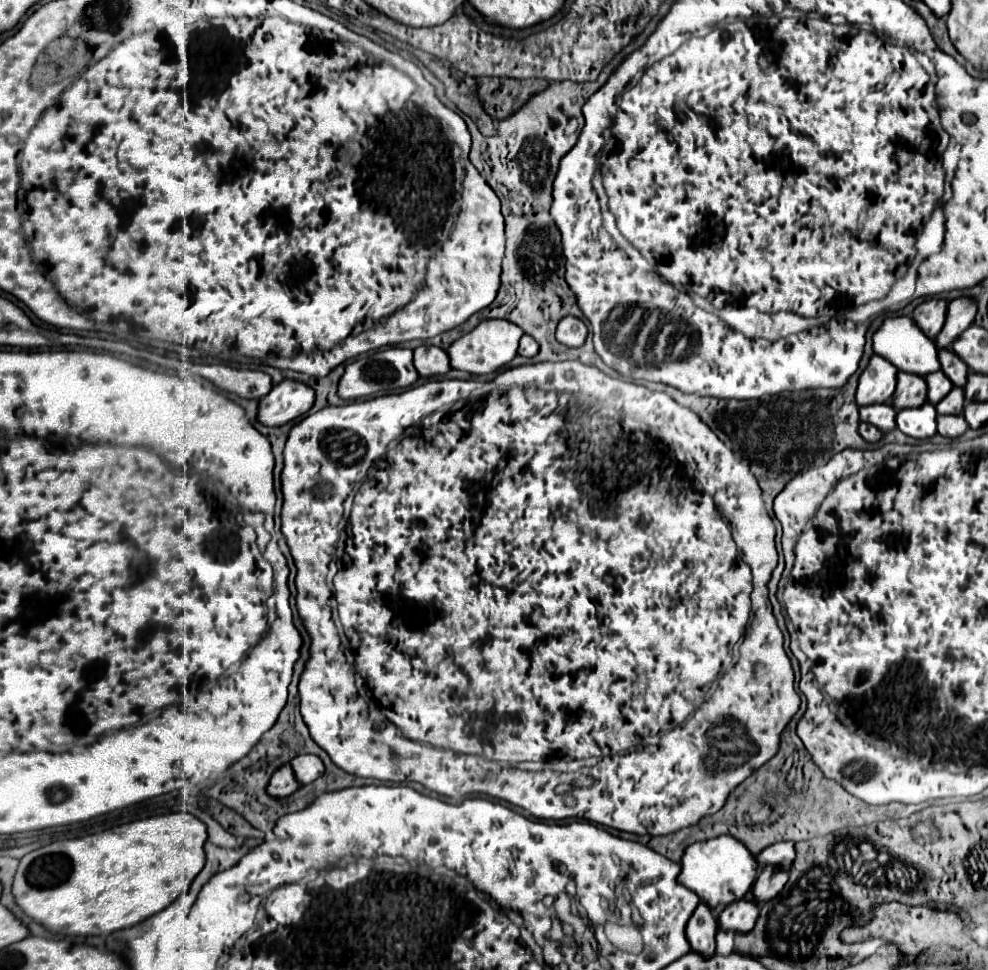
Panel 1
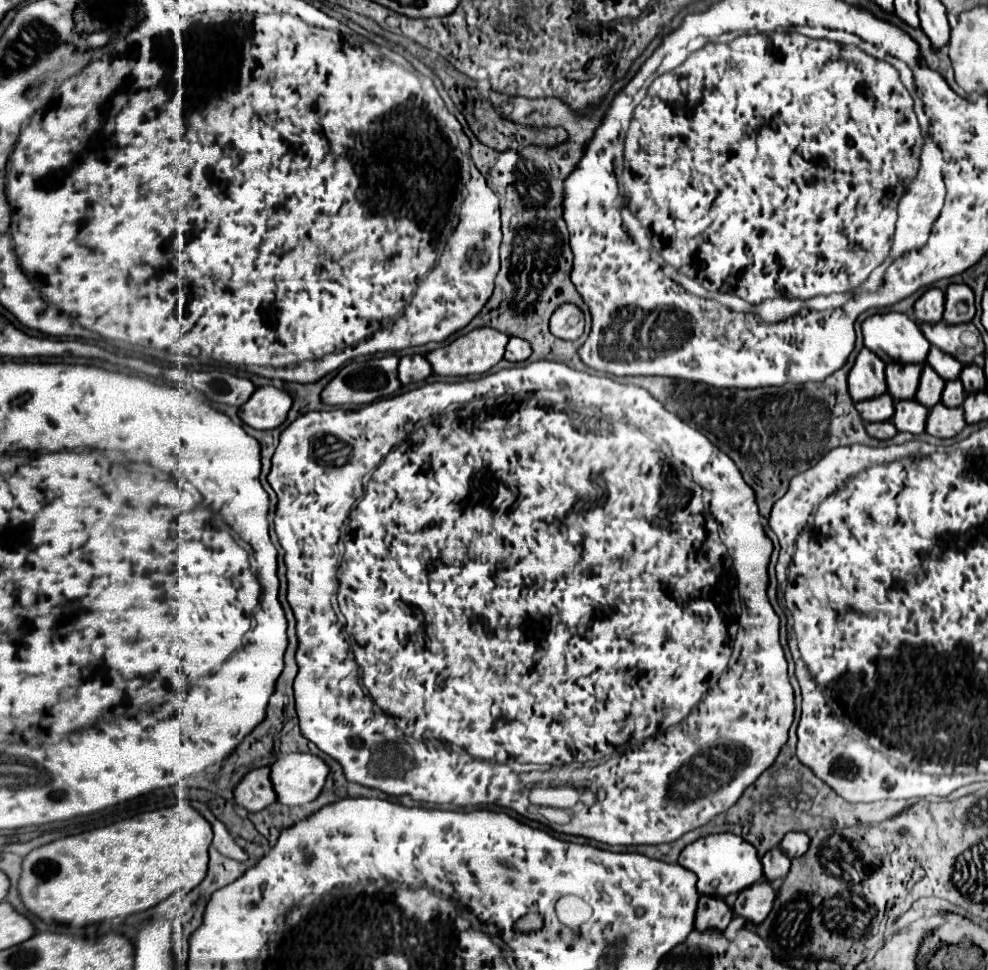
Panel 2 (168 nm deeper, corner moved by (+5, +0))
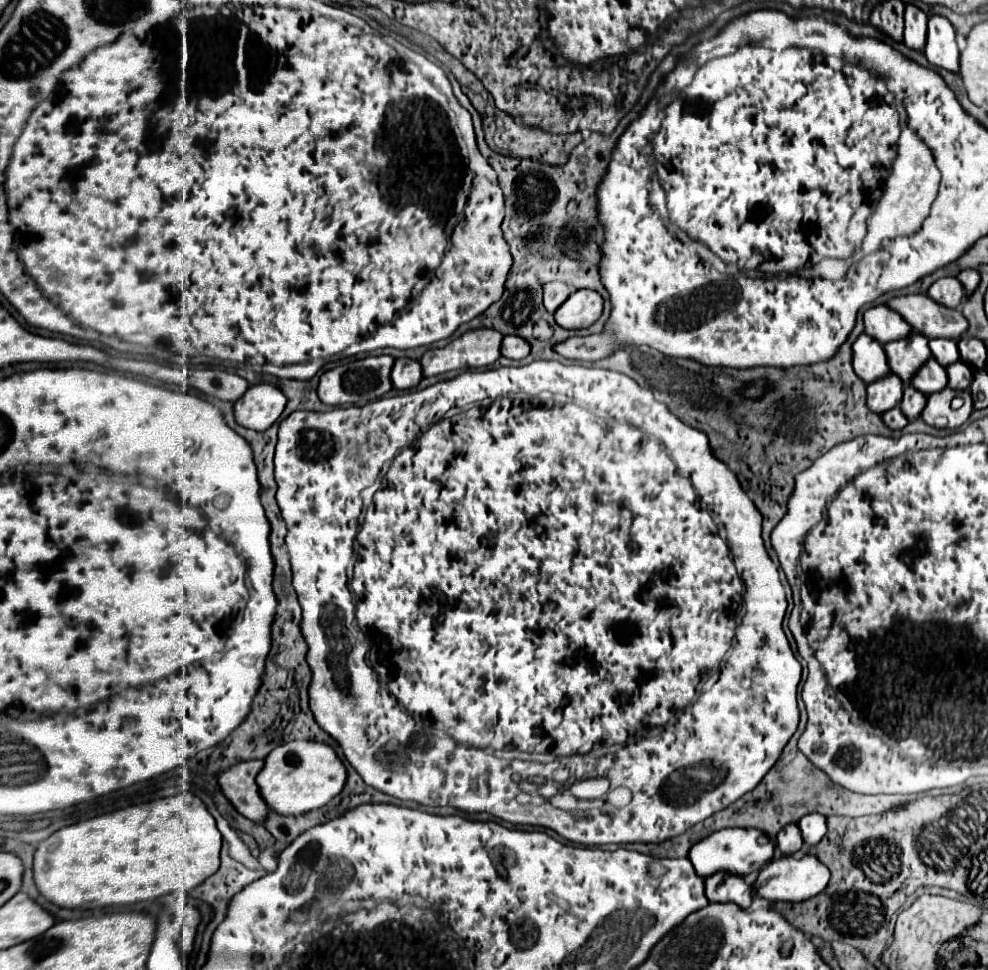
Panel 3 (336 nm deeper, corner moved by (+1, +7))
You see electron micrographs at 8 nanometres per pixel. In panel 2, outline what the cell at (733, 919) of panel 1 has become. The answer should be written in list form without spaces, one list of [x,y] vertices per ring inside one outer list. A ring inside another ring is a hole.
[[[761,880],[761,882],[745,888],[743,892],[739,892],[739,896],[733,904],[733,912],[737,916],[747,918],[749,922],[759,924],[771,912],[775,898],[777,898],[777,888],[773,888],[773,884],[769,880]]]

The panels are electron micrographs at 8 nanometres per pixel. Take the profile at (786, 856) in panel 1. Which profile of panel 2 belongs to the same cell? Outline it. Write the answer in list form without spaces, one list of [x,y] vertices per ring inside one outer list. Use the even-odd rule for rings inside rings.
[[[789,832],[779,846],[785,850],[787,856],[793,858],[793,856],[803,856],[809,848],[809,842],[811,838],[805,836],[805,832]]]

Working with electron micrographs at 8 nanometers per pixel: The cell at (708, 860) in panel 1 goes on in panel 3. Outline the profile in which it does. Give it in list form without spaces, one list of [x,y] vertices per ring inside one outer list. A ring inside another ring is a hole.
[[[721,829],[721,831],[715,831],[713,835],[701,839],[689,851],[689,861],[693,863],[697,875],[703,879],[707,879],[719,871],[743,877],[743,875],[761,871],[773,859],[773,853],[775,853],[775,843],[759,829]]]

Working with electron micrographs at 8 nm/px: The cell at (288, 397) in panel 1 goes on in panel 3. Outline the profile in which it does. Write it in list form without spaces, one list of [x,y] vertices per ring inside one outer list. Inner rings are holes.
[[[271,383],[251,385],[245,391],[245,397],[235,401],[235,421],[243,427],[265,431],[269,429],[287,405],[287,397],[281,389]]]

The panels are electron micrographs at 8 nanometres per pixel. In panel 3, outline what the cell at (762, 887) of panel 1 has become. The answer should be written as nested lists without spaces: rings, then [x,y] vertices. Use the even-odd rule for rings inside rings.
[[[787,825],[777,837],[775,837],[775,845],[781,851],[781,855],[793,855],[803,847],[803,839],[801,833],[797,829],[797,825]]]

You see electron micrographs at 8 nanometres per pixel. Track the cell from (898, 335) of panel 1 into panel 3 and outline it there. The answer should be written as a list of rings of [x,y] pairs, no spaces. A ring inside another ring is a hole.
[[[875,305],[869,307],[863,313],[865,319],[865,333],[873,339],[877,339],[881,345],[887,345],[889,341],[901,341],[913,333],[913,327],[899,317],[889,305]]]

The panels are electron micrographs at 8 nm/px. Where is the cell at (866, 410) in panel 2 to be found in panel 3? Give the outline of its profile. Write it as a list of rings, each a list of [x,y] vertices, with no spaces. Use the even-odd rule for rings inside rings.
[[[893,373],[867,387],[867,405],[879,415],[897,407],[901,397],[903,397],[903,383]]]

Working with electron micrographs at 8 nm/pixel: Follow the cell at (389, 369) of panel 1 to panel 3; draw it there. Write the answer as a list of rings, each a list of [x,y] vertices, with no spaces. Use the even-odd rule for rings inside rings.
[[[377,355],[377,357],[365,357],[365,359],[353,359],[343,365],[337,365],[321,375],[317,395],[325,405],[337,407],[337,405],[365,405],[373,399],[383,397],[387,391],[391,391],[391,367],[393,367],[391,355]]]

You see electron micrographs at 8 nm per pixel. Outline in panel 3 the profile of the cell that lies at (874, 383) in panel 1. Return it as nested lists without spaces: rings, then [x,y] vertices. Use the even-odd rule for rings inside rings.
[[[861,333],[859,339],[853,343],[853,369],[857,373],[857,377],[861,377],[861,381],[865,381],[865,385],[887,377],[889,365],[885,359],[885,351],[883,345],[879,341],[875,341],[873,337]]]

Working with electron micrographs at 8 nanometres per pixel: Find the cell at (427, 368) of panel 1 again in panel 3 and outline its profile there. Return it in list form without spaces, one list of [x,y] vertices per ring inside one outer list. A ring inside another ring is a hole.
[[[397,359],[391,371],[391,381],[395,389],[411,389],[417,387],[419,381],[423,379],[423,369],[421,363],[415,359]]]

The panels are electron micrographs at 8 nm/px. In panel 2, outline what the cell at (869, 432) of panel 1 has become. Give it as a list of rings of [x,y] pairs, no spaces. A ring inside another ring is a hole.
[[[887,420],[887,422],[875,422],[875,424],[867,424],[867,432],[879,440],[887,440],[893,438],[897,434],[897,428]]]

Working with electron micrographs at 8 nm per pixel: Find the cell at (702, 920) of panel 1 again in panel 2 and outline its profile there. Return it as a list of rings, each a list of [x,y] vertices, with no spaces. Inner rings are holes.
[[[715,896],[699,898],[697,918],[695,918],[695,928],[699,932],[705,932],[709,928],[717,928],[723,932],[731,920],[733,920],[733,910],[723,898],[715,898]]]

